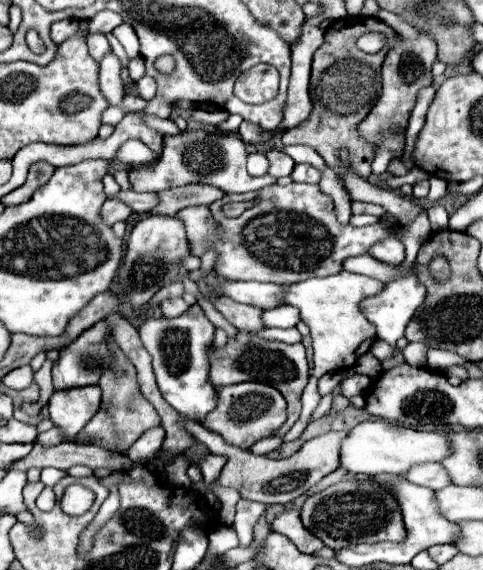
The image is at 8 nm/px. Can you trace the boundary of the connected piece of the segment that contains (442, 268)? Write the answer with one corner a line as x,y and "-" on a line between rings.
434,258
432,262
430,262
430,270
432,270
432,274
438,278
438,280
444,280
446,276
448,276
448,262
446,262
446,258

